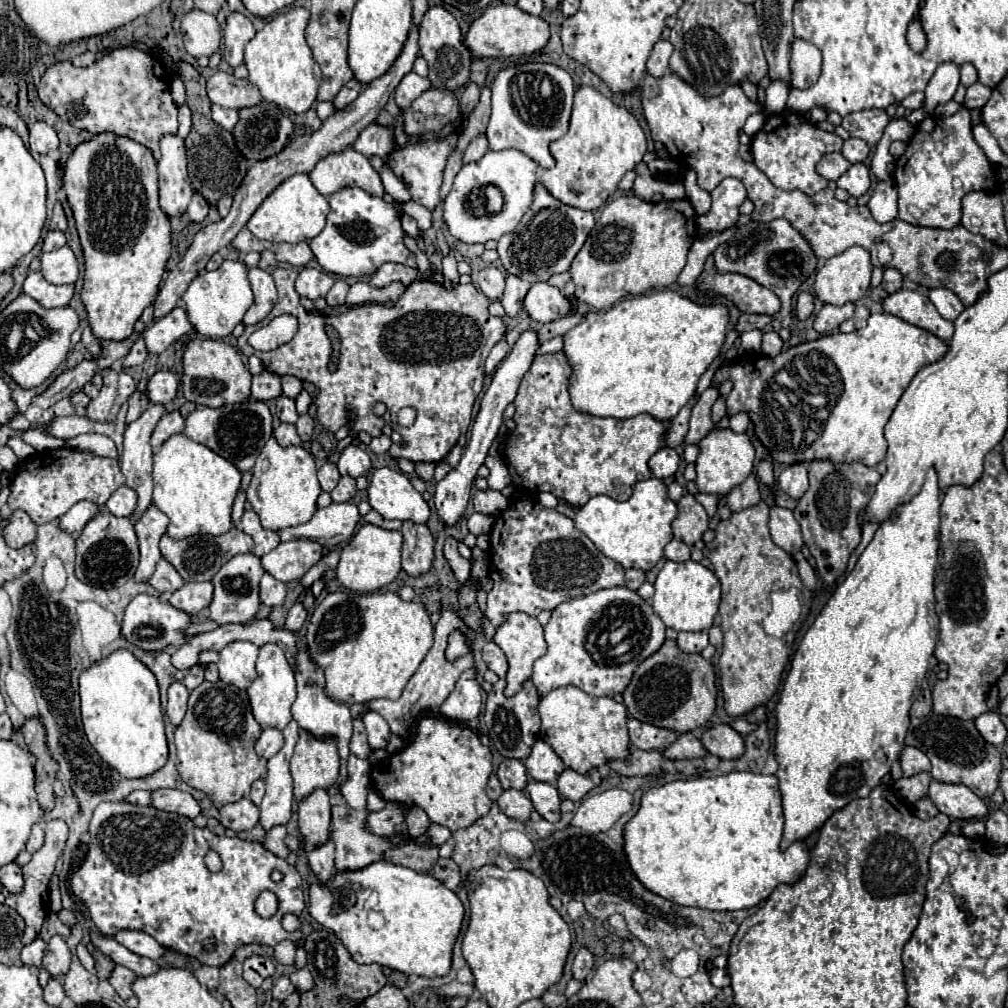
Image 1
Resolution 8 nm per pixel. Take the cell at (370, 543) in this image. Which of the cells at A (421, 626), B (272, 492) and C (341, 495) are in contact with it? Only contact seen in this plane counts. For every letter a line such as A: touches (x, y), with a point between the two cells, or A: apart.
A: touches (360, 592)
B: apart
C: apart

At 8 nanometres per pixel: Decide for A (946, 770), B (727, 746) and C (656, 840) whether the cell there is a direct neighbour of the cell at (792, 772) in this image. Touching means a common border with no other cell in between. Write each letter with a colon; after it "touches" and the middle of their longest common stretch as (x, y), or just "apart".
A: touches (906, 732)
B: apart
C: touches (783, 818)

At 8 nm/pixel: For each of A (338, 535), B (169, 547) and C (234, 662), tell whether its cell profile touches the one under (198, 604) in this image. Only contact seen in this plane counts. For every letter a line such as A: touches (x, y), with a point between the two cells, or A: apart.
A: apart
B: touches (198, 581)
C: apart

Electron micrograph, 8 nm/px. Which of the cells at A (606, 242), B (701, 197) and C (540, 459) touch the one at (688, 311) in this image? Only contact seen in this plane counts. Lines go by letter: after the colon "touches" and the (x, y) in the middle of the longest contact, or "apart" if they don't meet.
A: touches (630, 295)
B: apart
C: touches (595, 414)

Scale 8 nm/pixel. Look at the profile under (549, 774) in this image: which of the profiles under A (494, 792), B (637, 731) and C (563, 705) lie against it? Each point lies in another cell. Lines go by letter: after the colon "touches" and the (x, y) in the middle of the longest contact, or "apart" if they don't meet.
A: apart
B: apart
C: touches (553, 750)

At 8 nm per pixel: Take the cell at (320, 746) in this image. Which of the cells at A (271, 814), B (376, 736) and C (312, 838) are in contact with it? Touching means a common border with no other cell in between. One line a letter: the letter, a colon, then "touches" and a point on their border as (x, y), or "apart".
A: touches (289, 766)
B: apart
C: touches (311, 792)

